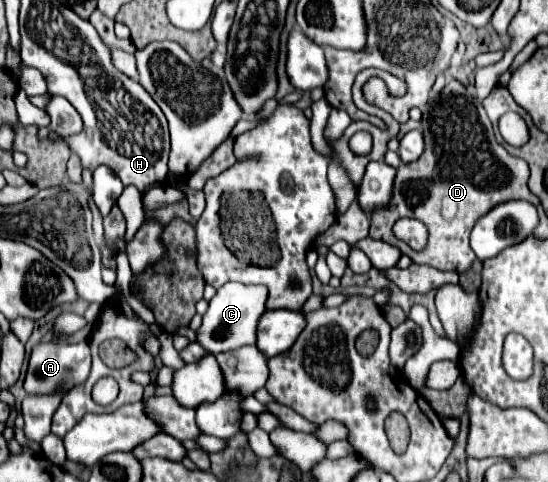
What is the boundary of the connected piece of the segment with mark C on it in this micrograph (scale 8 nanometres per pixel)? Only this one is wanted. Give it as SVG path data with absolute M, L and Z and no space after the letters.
M225 283L217 295L209 301L209 309L203 315L203 323L197 329L197 343L205 347L207 353L225 353L239 349L243 345L255 345L257 321L265 313L267 287L265 285L243 285L243 283Z

